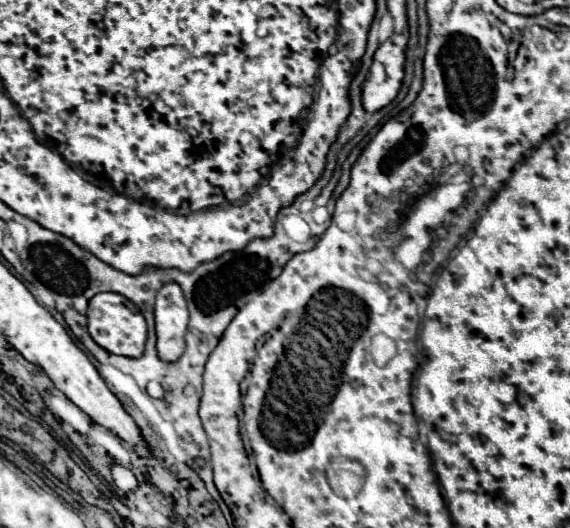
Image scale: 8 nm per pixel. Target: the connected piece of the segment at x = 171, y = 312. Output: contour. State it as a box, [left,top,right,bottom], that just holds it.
[156,282,188,362]

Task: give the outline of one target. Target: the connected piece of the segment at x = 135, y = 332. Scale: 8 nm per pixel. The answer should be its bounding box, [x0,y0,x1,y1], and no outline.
[88,292,148,358]

